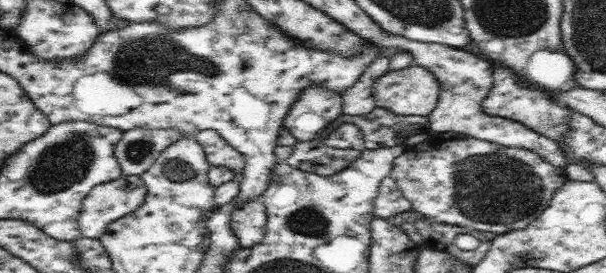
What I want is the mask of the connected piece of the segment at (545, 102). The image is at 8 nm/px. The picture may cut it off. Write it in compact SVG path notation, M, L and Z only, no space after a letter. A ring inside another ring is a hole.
M495 66L493 75L494 82L491 91L483 100L484 112L492 116L501 116L521 122L526 127L542 136L551 138L561 146L563 140L567 139L565 136L569 131L571 109L568 106L558 104L554 98L540 89L525 87L515 75L515 71L508 67Z

